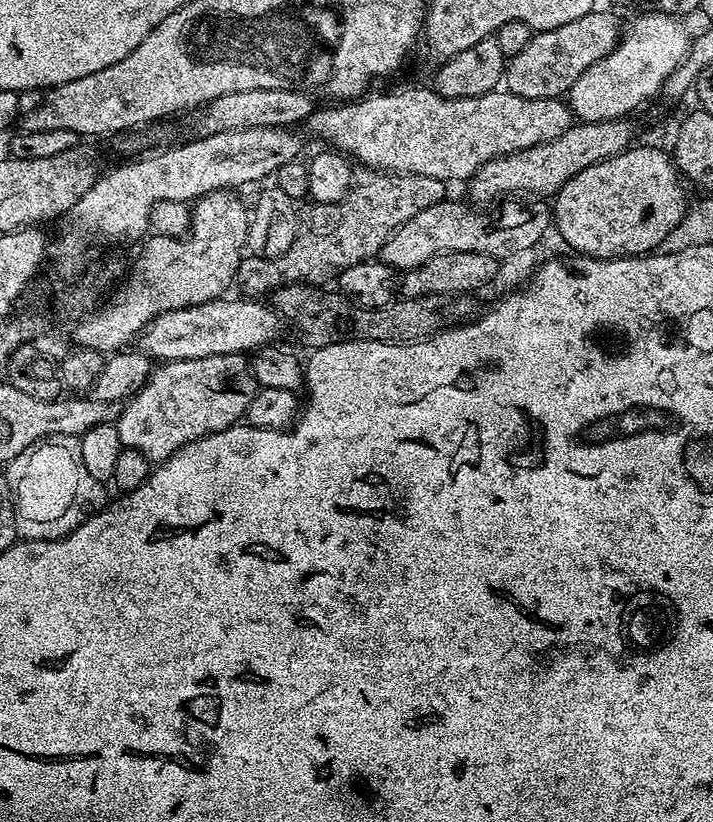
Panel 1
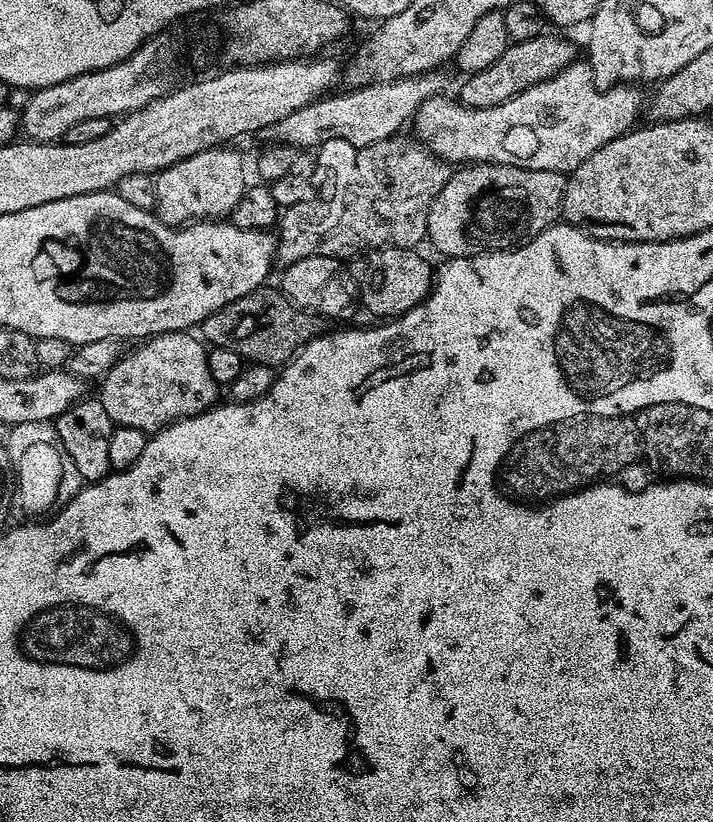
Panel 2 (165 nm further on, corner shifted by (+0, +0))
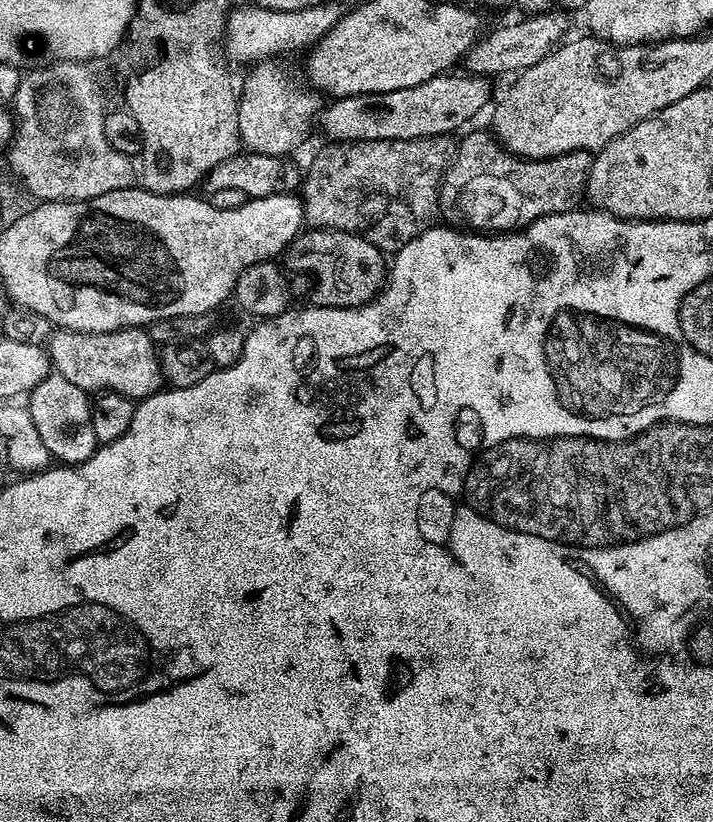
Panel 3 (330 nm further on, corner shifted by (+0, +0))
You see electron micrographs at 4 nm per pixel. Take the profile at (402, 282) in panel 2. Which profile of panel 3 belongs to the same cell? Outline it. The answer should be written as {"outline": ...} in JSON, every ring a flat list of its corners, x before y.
{"outline":[[312,228,301,231,300,235,284,249,282,264,289,273,300,271,316,279,316,289,312,296,322,308,357,308,369,304,374,297,380,295,386,283,386,260,381,249,375,248,366,238,355,232,339,232,337,228]]}

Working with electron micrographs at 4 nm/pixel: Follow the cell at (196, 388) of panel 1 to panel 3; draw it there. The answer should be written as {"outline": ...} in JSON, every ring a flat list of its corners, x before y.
{"outline":[[61,328,53,331,46,342,46,351,55,375,66,378,66,382,74,382,74,386,89,394,117,392,139,402,161,391,158,345,144,328,123,328,106,334]]}

